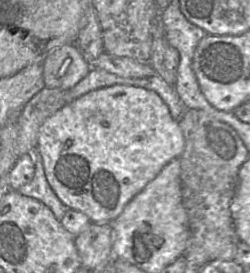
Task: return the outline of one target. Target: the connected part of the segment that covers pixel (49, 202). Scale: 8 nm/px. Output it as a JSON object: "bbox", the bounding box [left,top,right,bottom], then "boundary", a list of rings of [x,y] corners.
{"bbox":[17,146,69,221],"boundary":[[[37,146],[32,150],[32,154],[35,162],[34,176],[29,183],[21,186],[17,191],[23,196],[34,198],[45,204],[53,212],[56,219],[61,221],[69,207],[58,198],[49,185]]]}

